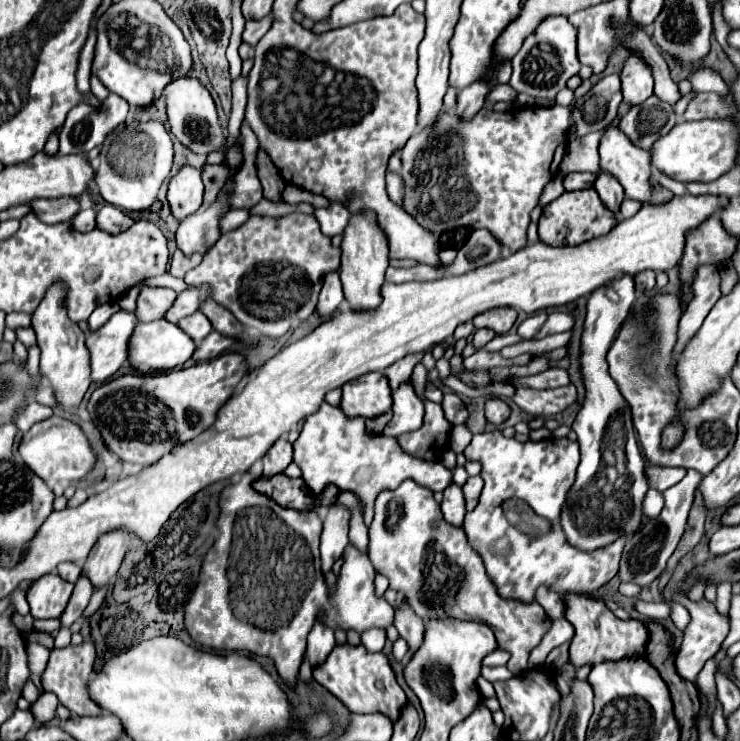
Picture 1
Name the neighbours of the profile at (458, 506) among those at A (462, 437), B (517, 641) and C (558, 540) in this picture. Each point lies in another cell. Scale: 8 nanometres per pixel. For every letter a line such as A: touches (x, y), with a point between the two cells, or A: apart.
A: apart
B: touches (445, 519)
C: touches (463, 518)

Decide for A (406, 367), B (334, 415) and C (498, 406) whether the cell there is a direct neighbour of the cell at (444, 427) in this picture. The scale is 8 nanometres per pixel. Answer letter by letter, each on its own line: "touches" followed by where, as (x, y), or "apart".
A: apart
B: touches (413, 455)
C: apart

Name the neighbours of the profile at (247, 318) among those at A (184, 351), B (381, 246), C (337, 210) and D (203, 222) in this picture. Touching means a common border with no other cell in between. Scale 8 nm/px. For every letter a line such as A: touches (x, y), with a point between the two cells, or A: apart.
A: apart
B: touches (339, 260)
C: touches (319, 227)
D: touches (212, 245)

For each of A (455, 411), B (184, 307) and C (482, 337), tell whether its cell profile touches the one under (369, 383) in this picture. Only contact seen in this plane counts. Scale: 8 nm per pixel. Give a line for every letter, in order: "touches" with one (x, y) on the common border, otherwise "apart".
A: apart
B: apart
C: apart

